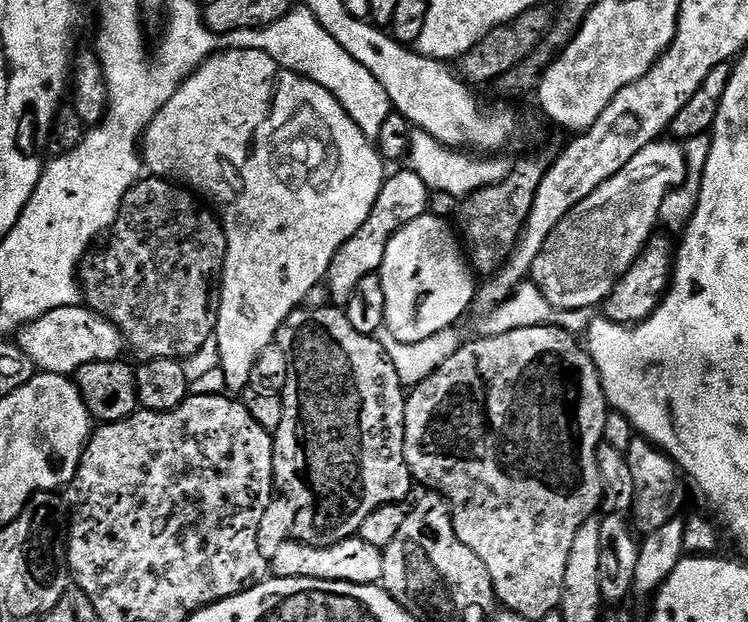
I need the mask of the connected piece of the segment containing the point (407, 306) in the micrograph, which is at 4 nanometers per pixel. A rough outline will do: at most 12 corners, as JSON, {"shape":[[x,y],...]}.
{"shape":[[432,215],[378,260],[384,328],[420,346],[478,296],[453,229]]}

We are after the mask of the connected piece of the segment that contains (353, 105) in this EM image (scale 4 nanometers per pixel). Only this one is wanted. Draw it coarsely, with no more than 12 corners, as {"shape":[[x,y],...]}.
{"shape":[[307,11],[235,33],[284,70],[324,79],[347,119],[376,138],[388,97],[344,48],[316,48]]}

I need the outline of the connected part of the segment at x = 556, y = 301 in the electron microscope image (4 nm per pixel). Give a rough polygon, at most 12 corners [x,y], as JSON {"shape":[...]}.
{"shape":[[671,139],[593,190],[530,261],[562,312],[582,309],[645,251],[688,172]]}

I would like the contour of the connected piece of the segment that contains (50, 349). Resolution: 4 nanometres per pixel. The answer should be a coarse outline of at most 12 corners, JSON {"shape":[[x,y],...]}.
{"shape":[[88,312],[24,325],[15,347],[44,374],[121,357],[123,337]]}

